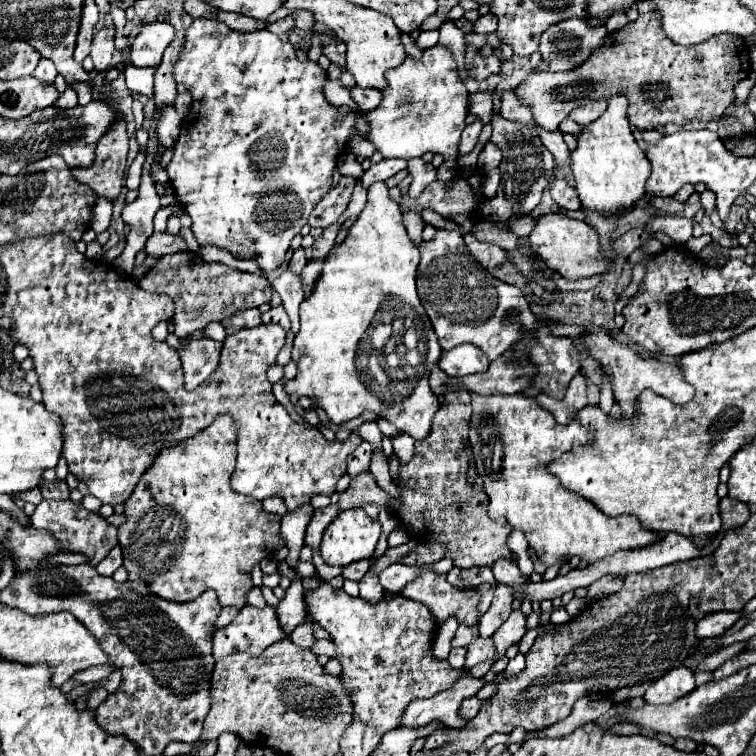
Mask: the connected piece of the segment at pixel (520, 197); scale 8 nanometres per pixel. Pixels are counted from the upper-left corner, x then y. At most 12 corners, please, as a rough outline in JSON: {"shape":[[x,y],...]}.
{"shape":[[492,112],[500,186],[482,216],[532,212],[554,178],[554,156],[530,124]]}

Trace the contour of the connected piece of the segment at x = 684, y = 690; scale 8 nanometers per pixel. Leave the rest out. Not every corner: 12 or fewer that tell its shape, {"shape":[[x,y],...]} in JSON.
{"shape":[[690,668],[666,672],[644,694],[650,704],[670,704],[696,688]]}

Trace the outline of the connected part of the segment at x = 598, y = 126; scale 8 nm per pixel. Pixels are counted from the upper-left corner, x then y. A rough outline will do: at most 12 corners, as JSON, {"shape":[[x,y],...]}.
{"shape":[[610,96],[572,150],[584,208],[602,214],[644,196],[652,170]]}

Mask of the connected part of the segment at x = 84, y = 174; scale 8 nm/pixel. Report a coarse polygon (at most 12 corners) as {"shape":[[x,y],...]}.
{"shape":[[120,118],[98,142],[94,166],[72,170],[102,198],[122,190],[128,154]]}

